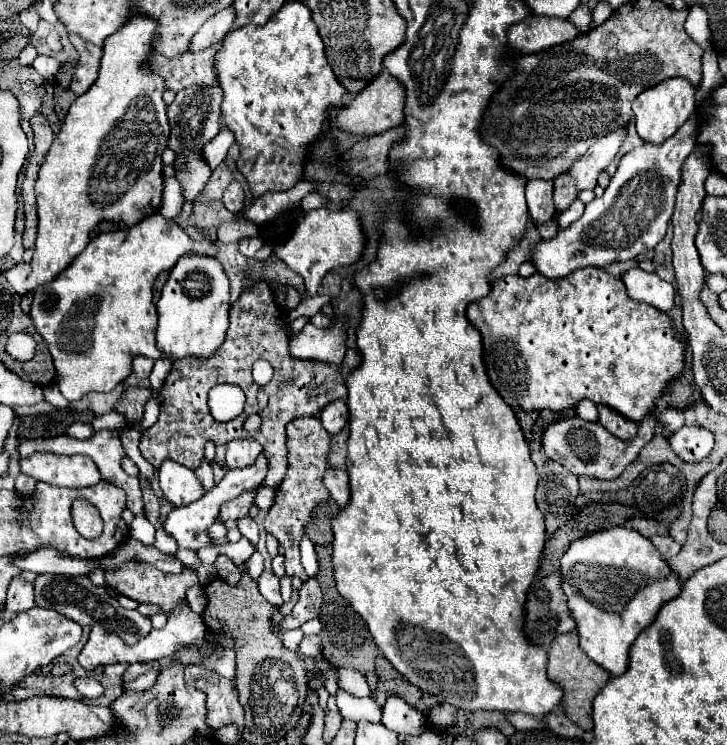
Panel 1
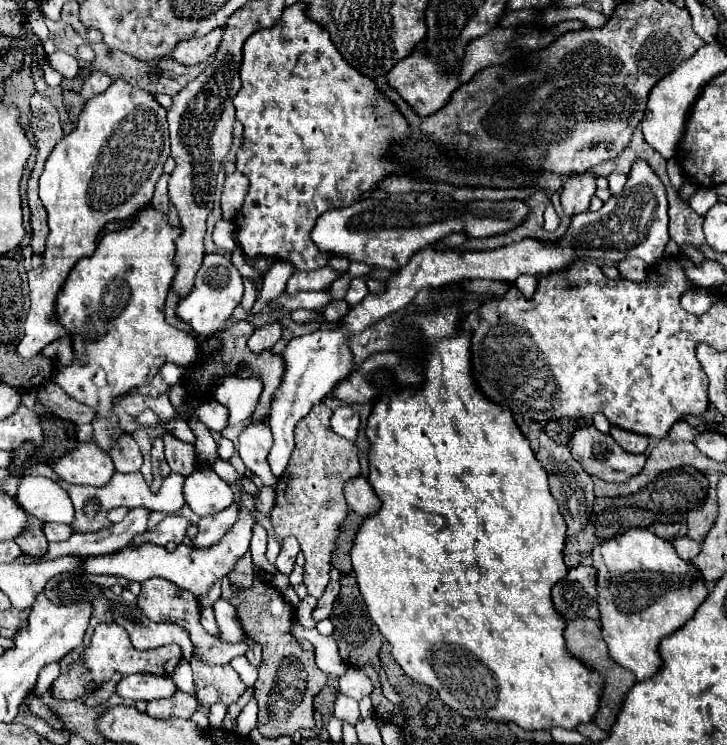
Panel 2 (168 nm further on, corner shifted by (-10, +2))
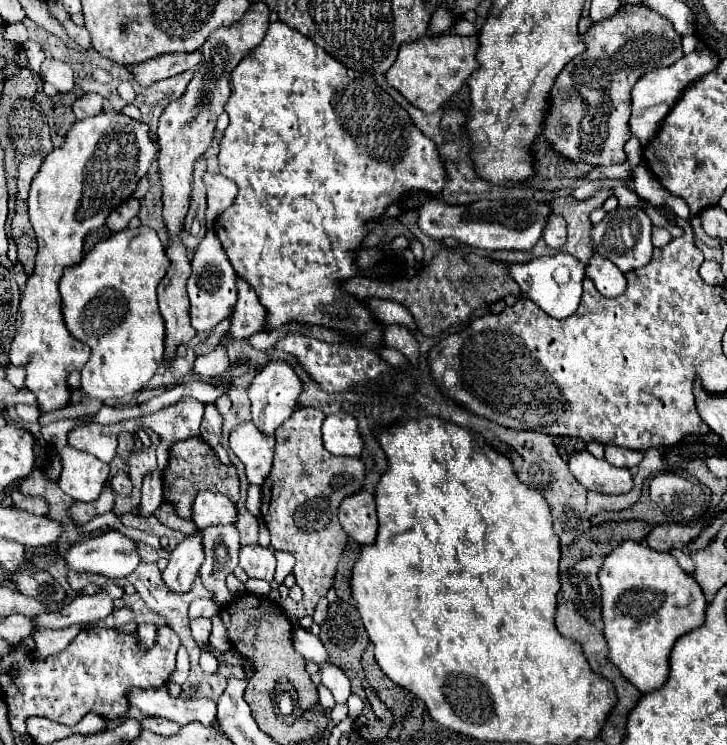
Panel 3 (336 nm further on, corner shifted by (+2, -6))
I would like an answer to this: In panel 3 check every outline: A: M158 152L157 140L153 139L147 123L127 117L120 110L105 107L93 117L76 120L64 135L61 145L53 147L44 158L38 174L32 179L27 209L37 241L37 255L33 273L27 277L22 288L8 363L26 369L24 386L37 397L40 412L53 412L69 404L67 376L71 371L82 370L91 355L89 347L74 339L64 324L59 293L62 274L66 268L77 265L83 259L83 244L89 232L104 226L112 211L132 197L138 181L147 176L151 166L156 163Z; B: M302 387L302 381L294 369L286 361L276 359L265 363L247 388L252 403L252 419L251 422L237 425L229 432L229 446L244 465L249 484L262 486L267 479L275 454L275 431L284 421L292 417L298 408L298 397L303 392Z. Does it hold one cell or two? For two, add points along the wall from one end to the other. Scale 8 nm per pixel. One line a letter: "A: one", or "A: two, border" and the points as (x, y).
A: one
B: two, border (250, 422), (265, 434), (274, 436)

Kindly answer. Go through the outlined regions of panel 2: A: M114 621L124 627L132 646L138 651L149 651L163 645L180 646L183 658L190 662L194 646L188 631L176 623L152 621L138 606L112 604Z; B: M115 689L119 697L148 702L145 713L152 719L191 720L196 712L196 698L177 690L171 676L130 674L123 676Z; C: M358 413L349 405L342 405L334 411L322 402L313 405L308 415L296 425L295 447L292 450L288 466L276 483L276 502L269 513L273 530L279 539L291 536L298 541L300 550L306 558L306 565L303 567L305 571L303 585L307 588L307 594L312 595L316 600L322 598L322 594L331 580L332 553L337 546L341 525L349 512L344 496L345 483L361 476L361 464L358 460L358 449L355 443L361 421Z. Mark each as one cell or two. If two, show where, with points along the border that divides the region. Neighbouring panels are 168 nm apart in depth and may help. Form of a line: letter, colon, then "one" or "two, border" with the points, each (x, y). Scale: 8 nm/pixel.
A: one
B: two, border (177, 690), (170, 697), (155, 698), (148, 702)
C: two, border (333, 411), (330, 418), (330, 427), (339, 436), (354, 442)

